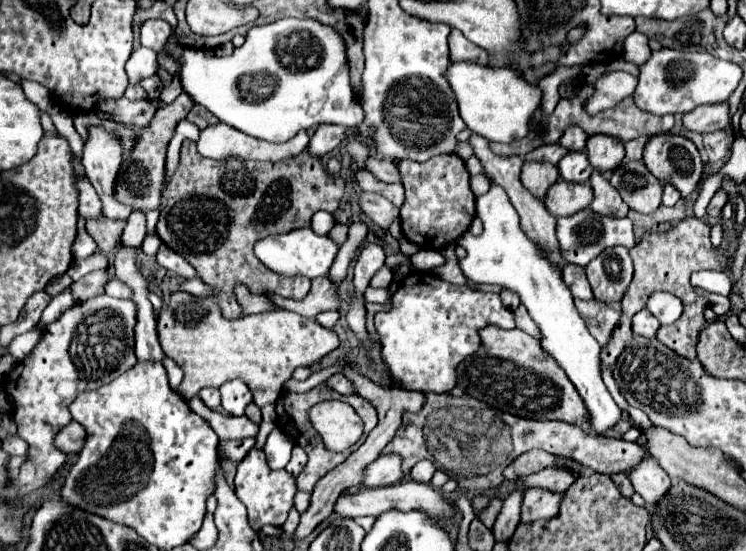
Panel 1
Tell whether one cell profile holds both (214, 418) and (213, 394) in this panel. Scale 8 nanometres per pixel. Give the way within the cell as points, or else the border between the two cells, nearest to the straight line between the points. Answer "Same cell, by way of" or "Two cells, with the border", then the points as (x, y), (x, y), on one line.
Two cells, with the border (198, 395), (200, 397), (202, 404), (205, 404), (209, 409), (219, 410)

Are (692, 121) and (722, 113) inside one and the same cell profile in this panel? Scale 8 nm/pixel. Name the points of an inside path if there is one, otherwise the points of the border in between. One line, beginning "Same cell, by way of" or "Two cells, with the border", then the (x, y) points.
Same cell, by way of (706, 118)

